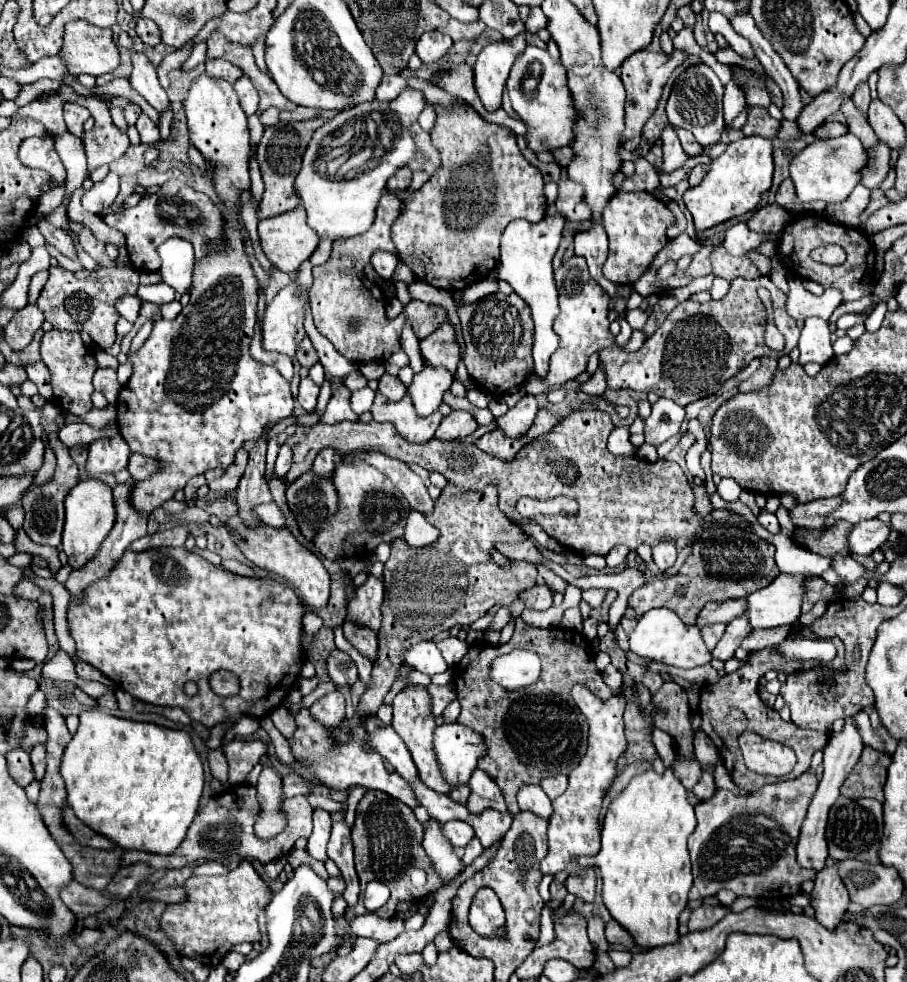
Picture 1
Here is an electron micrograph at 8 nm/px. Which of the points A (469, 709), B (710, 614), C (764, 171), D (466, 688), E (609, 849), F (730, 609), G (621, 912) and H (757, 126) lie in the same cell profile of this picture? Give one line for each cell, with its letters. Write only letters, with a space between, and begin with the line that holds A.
A D
B F
C
E G
H

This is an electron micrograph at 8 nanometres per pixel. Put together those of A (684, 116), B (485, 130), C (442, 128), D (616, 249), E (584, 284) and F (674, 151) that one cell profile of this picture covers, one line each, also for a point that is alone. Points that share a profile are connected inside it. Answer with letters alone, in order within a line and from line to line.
A
B C
D
E
F

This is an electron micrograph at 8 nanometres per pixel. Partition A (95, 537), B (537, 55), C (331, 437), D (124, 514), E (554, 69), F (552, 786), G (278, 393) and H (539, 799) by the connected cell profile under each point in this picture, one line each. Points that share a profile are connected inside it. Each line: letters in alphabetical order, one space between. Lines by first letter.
A
B E
C
D
F
G
H

